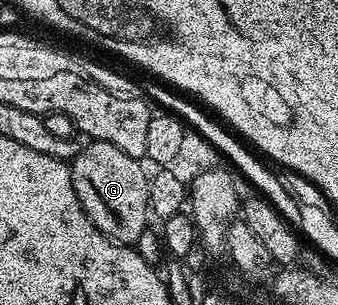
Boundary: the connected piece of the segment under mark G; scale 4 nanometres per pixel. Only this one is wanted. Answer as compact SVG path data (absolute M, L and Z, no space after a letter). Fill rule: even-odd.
M91 140L86 145L80 149L79 155L69 162L77 200L82 204L89 220L93 220L93 224L105 237L120 244L135 244L138 237L149 228L147 218L149 219L150 184L148 172L146 174L143 171L144 163L129 156L129 152L121 152L117 144Z

